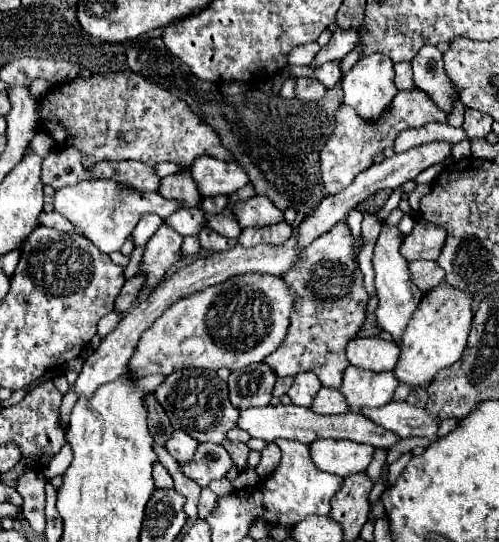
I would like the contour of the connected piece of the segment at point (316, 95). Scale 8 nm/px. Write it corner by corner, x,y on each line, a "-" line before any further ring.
300,77
296,79
296,99
300,101
316,101
326,95
326,89
310,77

